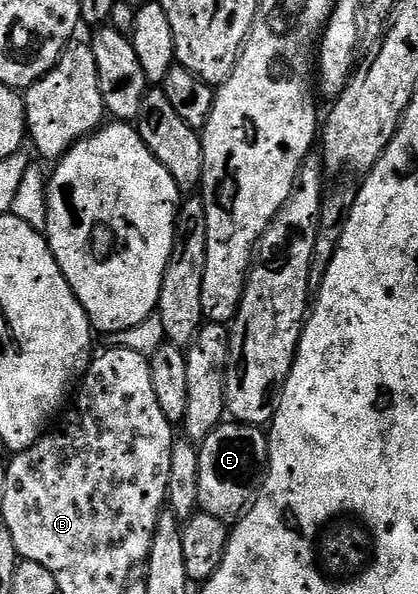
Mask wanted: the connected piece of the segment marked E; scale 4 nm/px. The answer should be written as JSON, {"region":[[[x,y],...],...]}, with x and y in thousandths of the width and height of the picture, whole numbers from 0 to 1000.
{"region":[[[545,707],[476,746],[476,857],[548,882],[562,880],[622,830],[641,783],[641,734],[620,715],[577,715]]]}

